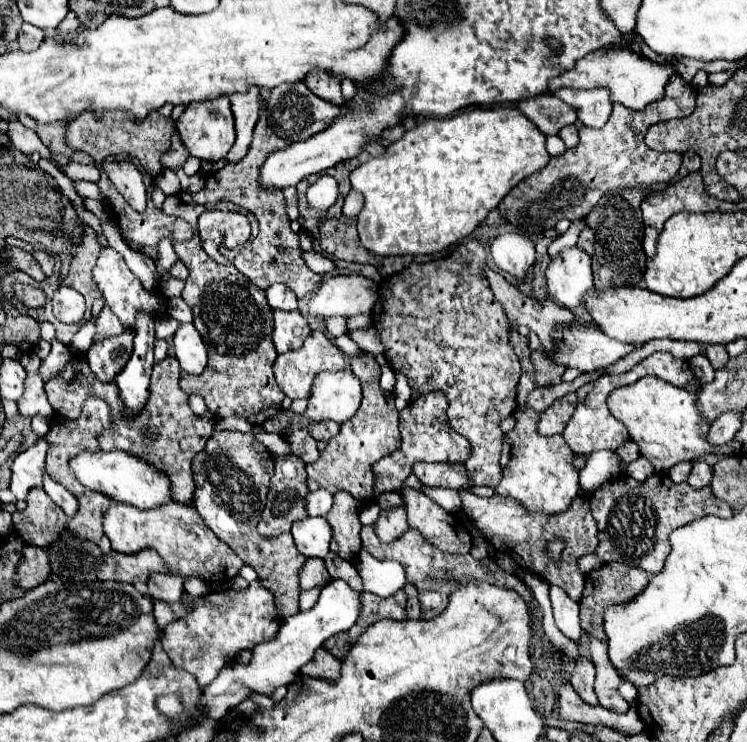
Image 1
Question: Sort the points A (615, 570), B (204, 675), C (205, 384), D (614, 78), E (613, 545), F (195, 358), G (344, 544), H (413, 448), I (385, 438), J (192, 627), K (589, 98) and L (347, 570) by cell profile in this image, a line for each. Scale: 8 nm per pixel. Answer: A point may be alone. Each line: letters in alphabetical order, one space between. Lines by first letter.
A
B J
C
D
E
F
G
H
I
K
L

